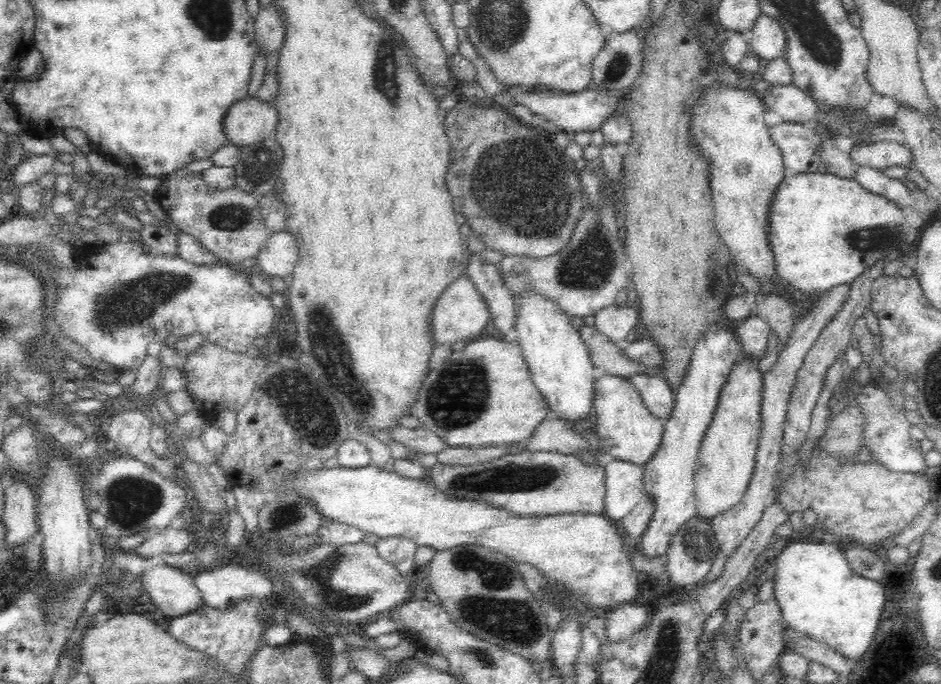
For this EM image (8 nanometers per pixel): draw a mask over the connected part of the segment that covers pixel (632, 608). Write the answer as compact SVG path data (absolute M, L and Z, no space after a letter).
M634 602L624 603L610 609L605 618L606 634L610 642L624 640L649 625L652 615L646 606L637 606Z

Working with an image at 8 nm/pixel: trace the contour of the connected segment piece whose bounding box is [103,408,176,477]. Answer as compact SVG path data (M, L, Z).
M142 408L122 412L112 417L103 436L108 447L117 454L130 456L150 463L162 471L162 475L172 477L176 464L169 458L162 459L150 448L150 414Z

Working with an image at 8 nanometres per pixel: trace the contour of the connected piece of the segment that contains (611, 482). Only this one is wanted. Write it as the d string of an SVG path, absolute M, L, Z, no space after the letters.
M614 458L604 465L606 496L603 513L619 521L638 504L644 493L644 465Z

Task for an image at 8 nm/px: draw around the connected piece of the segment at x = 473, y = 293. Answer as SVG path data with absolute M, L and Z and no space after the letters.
M465 274L458 276L444 293L438 298L432 313L433 334L437 344L453 344L458 341L468 341L484 334L490 320L488 304L484 296L477 290L472 280Z

